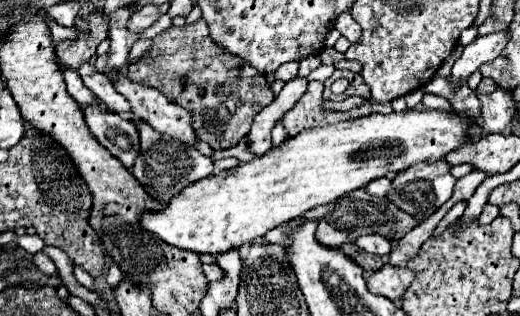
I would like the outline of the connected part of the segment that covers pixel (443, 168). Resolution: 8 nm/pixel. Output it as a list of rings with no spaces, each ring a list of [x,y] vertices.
[[[445,160],[437,162],[419,162],[393,178],[387,200],[395,202],[399,208],[409,212],[411,216],[431,216],[437,208],[441,208],[453,194],[455,176],[451,174],[451,166]]]

